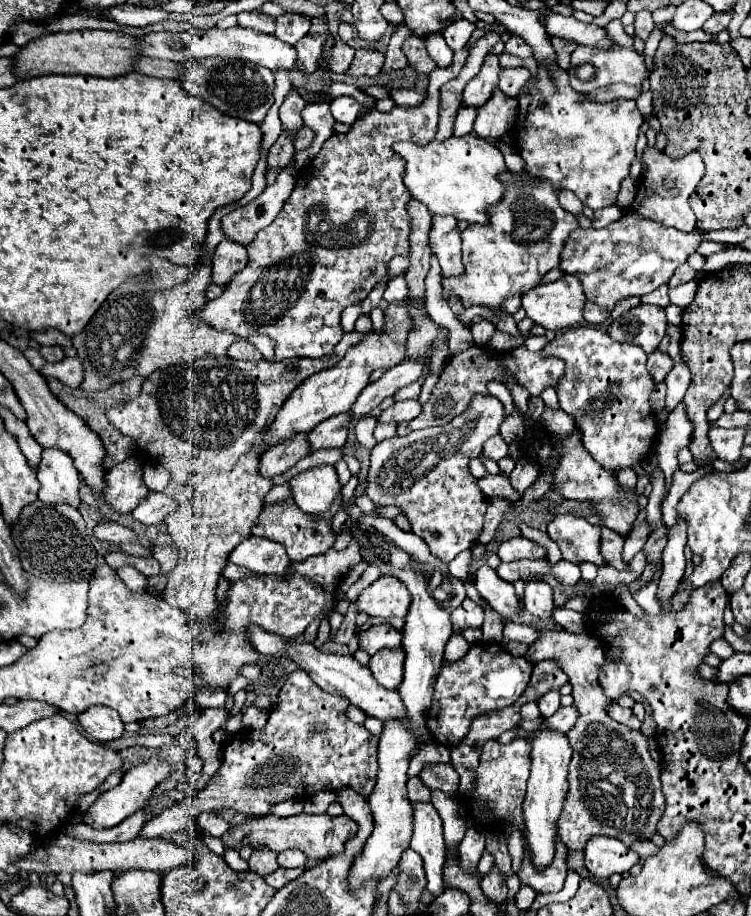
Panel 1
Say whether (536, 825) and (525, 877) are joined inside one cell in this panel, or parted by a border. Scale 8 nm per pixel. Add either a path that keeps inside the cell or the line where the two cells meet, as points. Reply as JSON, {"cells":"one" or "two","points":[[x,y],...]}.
{"cells":"two","points":[[525,851],[529,852],[529,861],[532,861],[533,867],[536,867],[537,871],[544,871],[544,868],[547,868]]}

